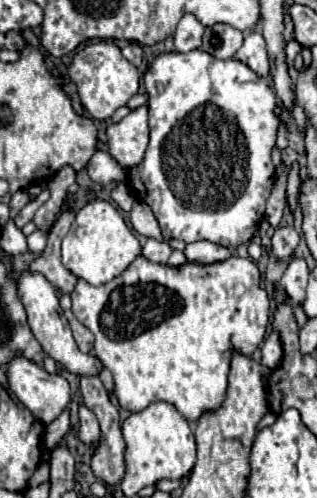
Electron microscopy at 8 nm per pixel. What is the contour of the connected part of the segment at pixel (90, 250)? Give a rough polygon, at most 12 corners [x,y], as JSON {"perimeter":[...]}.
{"perimeter":[[92,198],[62,240],[62,262],[98,286],[140,242],[118,208]]}

